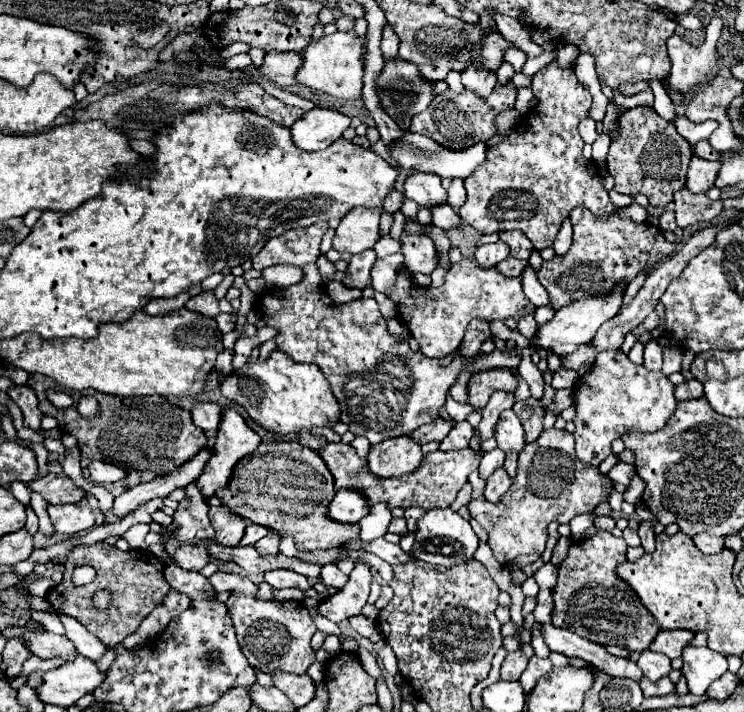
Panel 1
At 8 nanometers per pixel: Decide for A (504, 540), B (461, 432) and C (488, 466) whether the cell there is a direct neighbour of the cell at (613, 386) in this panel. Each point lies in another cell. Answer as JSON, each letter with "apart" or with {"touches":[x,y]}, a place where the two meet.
{"A":{"touches":[577,457]},"B":"apart","C":"apart"}

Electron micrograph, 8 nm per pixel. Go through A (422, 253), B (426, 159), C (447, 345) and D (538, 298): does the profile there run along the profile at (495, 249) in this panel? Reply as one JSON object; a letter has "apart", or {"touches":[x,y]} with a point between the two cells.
{"A":"apart","B":"apart","C":{"touches":[481,265]},"D":"apart"}

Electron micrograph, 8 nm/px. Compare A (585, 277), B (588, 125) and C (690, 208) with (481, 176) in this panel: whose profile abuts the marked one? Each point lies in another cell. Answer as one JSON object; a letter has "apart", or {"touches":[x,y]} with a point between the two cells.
{"A":{"touches":[590,211]},"B":{"touches":[578,130]},"C":"apart"}

